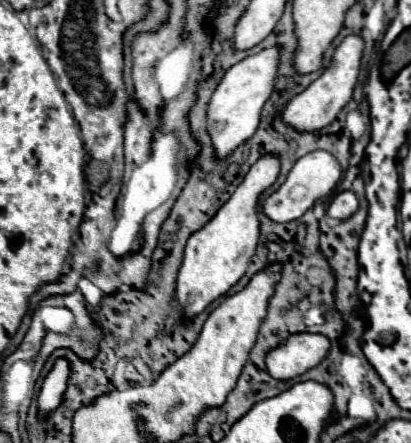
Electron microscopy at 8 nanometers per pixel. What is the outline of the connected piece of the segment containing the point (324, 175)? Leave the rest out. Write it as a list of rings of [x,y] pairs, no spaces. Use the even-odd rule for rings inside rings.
[[[313,150],[311,154],[305,154],[295,162],[291,172],[287,174],[287,180],[281,184],[277,192],[269,196],[269,208],[265,208],[265,214],[273,222],[291,222],[301,218],[319,198],[329,196],[337,182],[341,180],[341,166],[333,154],[327,154],[325,150]]]

